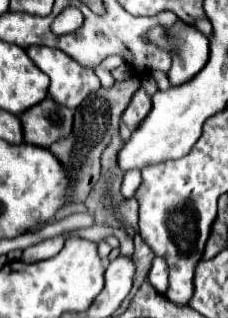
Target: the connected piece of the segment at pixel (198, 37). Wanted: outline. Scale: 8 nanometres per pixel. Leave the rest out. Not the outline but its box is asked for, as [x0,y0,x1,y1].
[147,21,209,87]

